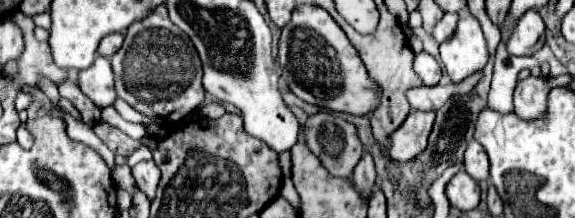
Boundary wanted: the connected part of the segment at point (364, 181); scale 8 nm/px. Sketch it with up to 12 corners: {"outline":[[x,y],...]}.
{"outline":[[370,152],[352,174],[360,194],[368,196],[374,190],[374,160]]}

